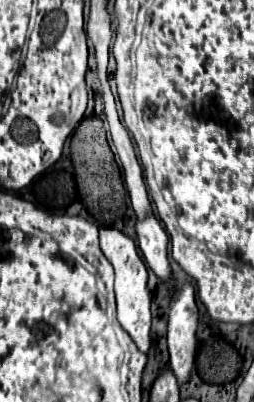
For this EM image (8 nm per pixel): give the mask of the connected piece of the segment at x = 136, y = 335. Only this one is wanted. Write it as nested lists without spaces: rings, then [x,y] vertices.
[[[101,227],[99,229],[101,239],[101,251],[115,267],[115,297],[117,297],[117,319],[123,325],[123,329],[131,335],[131,339],[137,343],[139,351],[147,353],[151,347],[151,295],[147,289],[147,267],[143,259],[137,253],[135,241],[127,237],[123,231],[113,227]]]

